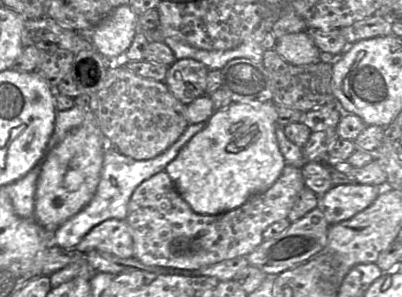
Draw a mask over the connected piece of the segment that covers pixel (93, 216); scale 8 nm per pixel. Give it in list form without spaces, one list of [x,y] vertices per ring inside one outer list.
[[[208,121],[188,125],[178,140],[161,154],[149,160],[137,161],[112,150],[104,151],[101,177],[96,192],[91,201],[77,214],[64,222],[50,235],[50,246],[62,248],[75,248],[84,236],[95,226],[109,220],[125,220],[128,215],[128,204],[134,190],[145,180],[159,172],[163,172],[166,166],[178,155],[180,150],[191,138],[204,129]]]

